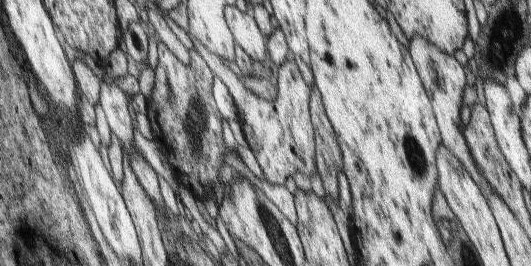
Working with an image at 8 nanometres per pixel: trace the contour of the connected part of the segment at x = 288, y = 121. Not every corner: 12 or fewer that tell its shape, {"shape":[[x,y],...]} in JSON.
{"shape":[[187,32],[225,82],[265,181],[318,172],[312,88],[290,56],[278,98],[247,88]]}

